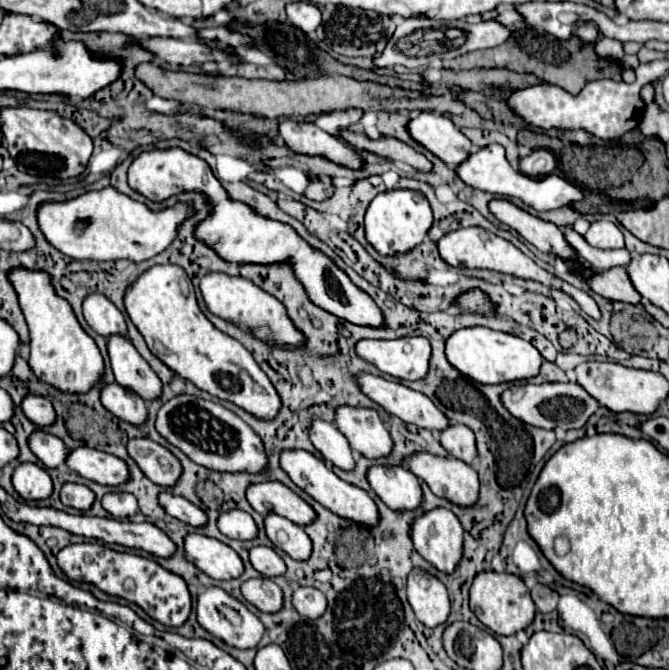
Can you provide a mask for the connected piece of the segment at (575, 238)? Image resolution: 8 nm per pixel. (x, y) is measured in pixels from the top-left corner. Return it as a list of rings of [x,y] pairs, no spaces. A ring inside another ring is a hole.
[[[568,226],[566,230],[566,240],[572,248],[578,250],[578,254],[592,264],[598,270],[608,270],[614,266],[628,266],[628,260],[632,258],[628,250],[600,250],[600,248],[592,248],[580,234],[572,232],[572,226]]]

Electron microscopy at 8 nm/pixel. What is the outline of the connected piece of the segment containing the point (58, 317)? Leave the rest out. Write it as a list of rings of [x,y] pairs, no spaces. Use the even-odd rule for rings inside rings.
[[[12,270],[10,280],[18,292],[20,308],[30,328],[30,370],[60,392],[86,394],[104,376],[104,360],[96,342],[82,330],[70,304],[56,296],[50,276],[36,270]]]

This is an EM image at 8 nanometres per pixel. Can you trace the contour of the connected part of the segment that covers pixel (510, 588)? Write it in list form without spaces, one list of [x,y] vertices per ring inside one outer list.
[[[480,572],[480,576],[474,578],[474,584],[470,588],[470,608],[486,628],[502,636],[512,636],[524,630],[534,622],[534,614],[536,614],[536,606],[532,604],[526,584],[518,576],[506,572],[504,574]]]

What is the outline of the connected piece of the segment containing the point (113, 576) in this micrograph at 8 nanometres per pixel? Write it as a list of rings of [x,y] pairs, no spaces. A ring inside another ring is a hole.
[[[70,544],[62,548],[56,558],[58,566],[70,580],[86,580],[106,594],[126,598],[164,626],[182,626],[190,614],[192,600],[186,582],[178,574],[164,570],[154,560],[136,554],[114,552],[110,548],[102,548],[100,544]]]

